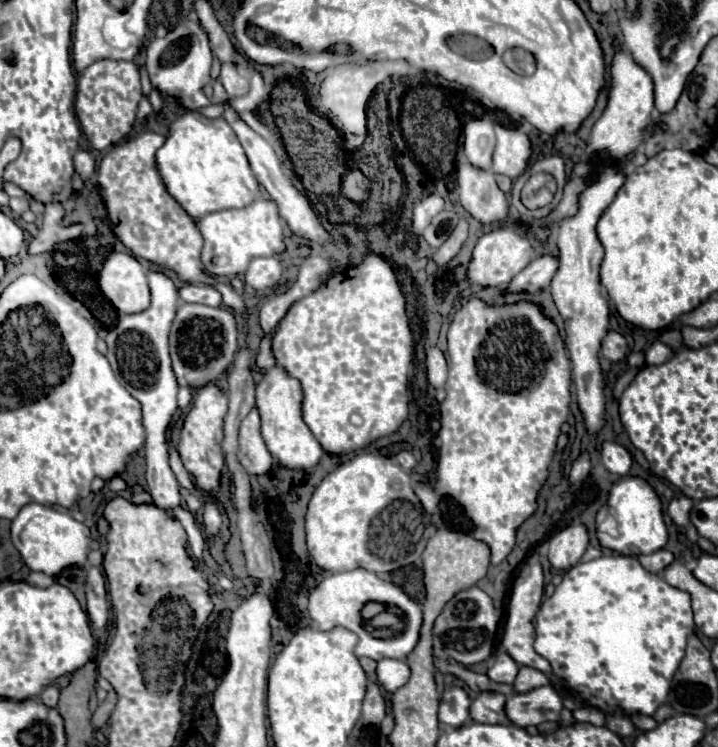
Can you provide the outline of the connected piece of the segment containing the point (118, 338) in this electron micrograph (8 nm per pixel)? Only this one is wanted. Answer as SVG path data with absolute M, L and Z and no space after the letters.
M149 271L149 289L151 289L151 305L143 313L123 315L115 329L111 329L105 337L107 341L107 359L115 371L117 381L141 403L143 407L143 427L147 431L145 455L147 455L147 489L155 499L155 505L163 511L181 503L179 483L169 465L169 425L177 411L177 377L171 367L169 357L169 327L175 317L179 293L169 277L157 271Z

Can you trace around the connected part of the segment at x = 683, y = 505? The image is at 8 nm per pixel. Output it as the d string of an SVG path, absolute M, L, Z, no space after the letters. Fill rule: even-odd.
M679 497L679 499L673 499L669 503L669 517L673 519L675 525L679 527L685 527L689 523L689 509L691 509L693 501L689 497Z

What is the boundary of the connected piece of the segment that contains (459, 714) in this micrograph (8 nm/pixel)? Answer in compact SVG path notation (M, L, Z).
M451 687L443 693L439 705L439 721L451 727L461 727L469 719L471 699L461 687Z

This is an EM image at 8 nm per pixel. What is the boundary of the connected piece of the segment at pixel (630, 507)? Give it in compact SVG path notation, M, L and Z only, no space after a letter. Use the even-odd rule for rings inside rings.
M625 475L611 487L607 503L597 513L597 538L603 547L633 557L637 553L655 553L665 547L667 527L663 521L663 503L645 479ZM607 517L613 517L615 521Z

